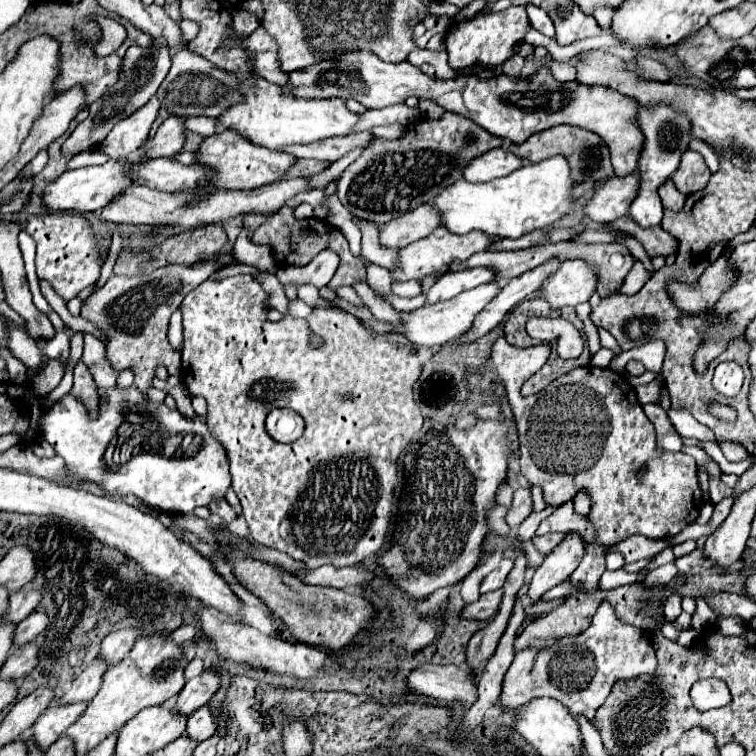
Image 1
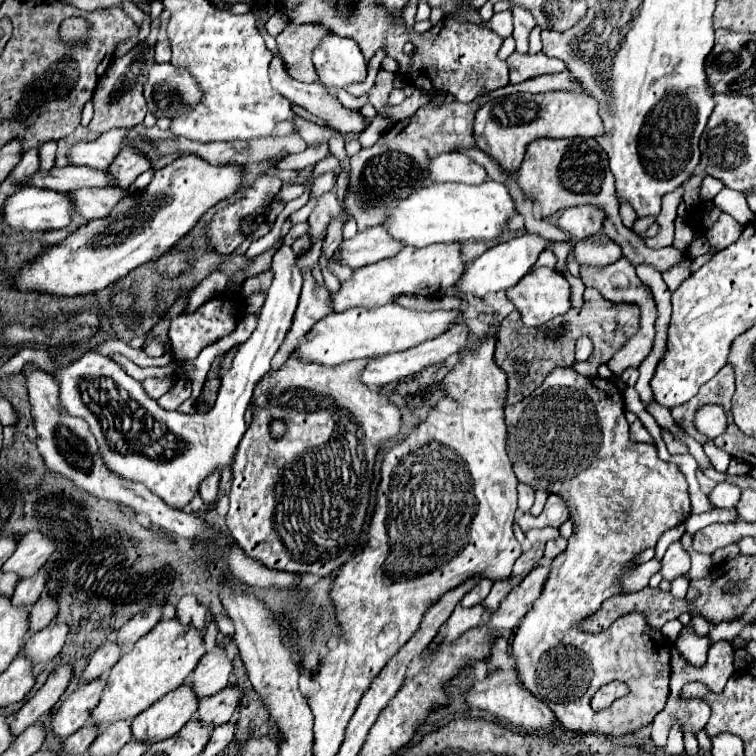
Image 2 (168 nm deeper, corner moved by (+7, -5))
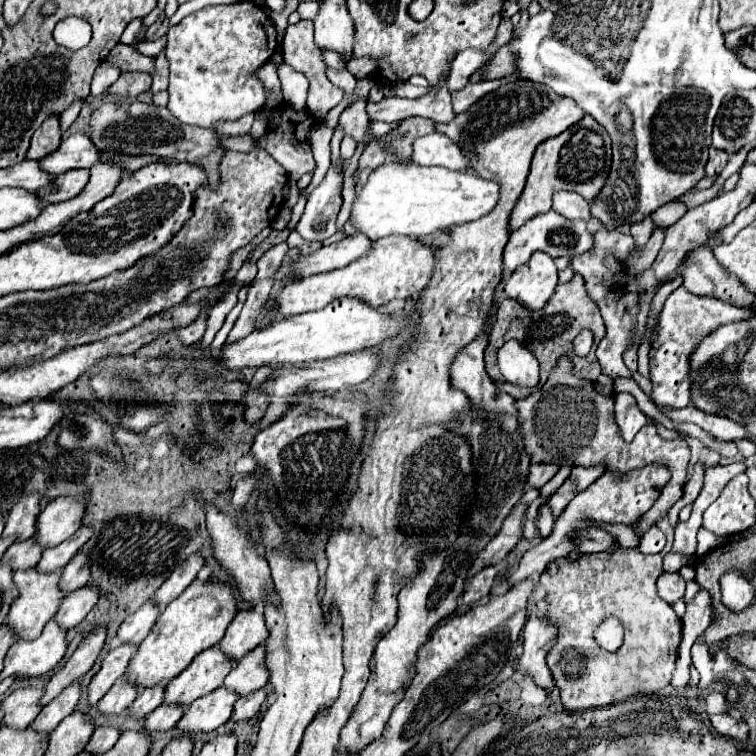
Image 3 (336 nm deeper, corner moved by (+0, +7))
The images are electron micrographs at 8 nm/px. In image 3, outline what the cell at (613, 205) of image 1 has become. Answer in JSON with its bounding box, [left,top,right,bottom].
[552,192,592,220]

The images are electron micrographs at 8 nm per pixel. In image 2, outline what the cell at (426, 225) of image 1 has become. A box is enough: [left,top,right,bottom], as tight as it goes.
[331,226,403,270]

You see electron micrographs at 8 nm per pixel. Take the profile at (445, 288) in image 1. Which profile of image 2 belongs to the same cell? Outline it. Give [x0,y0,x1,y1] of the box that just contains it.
[457,234,549,298]

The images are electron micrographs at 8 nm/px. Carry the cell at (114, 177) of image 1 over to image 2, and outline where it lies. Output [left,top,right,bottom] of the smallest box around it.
[3,188,73,230]

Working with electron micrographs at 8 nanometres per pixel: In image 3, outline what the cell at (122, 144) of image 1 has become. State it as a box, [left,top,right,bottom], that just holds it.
[40,132,100,176]

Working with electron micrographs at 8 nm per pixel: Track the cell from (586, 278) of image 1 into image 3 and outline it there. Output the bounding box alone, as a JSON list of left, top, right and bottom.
[504,252,558,310]

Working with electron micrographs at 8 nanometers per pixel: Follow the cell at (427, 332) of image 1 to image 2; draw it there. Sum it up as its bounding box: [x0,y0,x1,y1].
[293,304,457,366]

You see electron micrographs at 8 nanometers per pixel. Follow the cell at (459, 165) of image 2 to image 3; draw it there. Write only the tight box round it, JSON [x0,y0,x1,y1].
[412,134,470,172]

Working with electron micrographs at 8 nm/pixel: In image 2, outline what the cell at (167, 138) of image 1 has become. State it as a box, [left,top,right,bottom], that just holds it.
[107,148,151,190]

